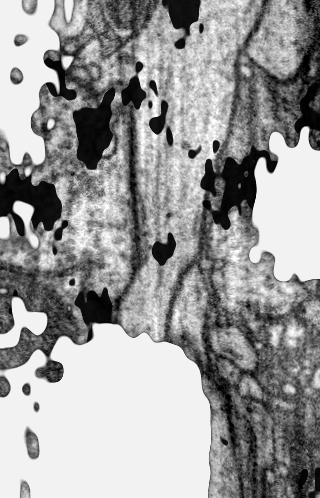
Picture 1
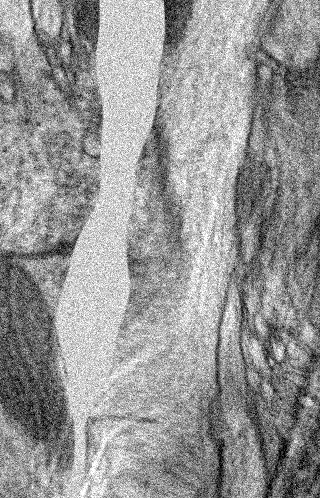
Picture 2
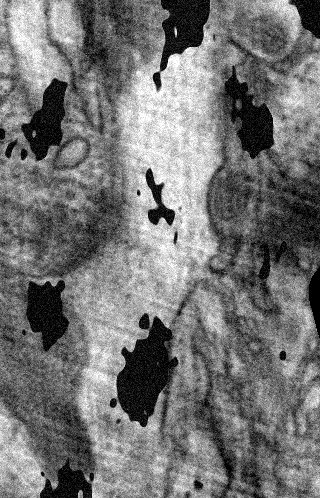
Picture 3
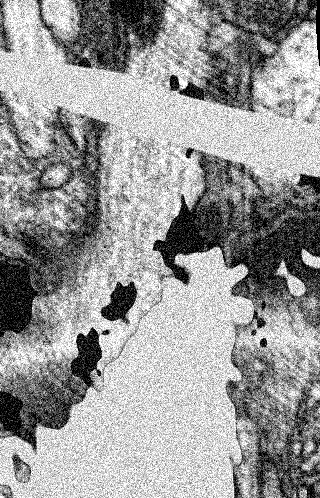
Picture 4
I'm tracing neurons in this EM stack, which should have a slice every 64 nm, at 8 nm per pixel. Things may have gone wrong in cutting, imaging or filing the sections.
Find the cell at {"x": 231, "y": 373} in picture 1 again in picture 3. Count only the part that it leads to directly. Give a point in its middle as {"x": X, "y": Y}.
{"x": 217, "y": 355}

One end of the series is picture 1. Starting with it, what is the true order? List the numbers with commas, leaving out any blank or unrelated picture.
1, 2, 3, 4

